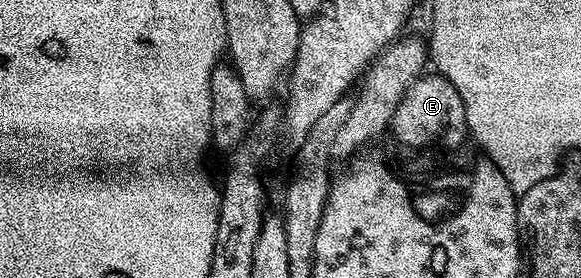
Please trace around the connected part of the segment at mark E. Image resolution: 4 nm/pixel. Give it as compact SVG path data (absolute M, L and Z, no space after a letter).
M438 73L420 74L407 87L395 110L393 120L394 138L408 140L419 148L421 141L437 141L440 148L446 149L450 143L459 143L469 135L467 110L461 101L461 93L452 83Z

